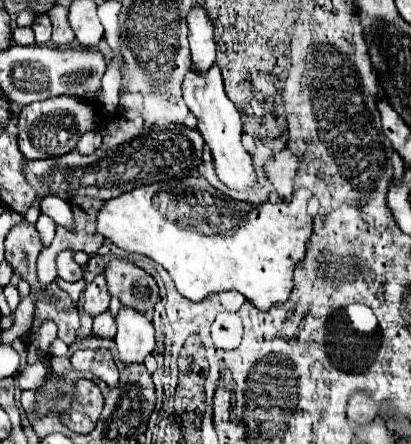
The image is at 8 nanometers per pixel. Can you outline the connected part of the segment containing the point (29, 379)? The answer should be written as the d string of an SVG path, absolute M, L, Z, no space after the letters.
M34 363L34 365L26 365L20 375L18 375L18 387L22 391L26 389L38 389L44 383L46 377L46 369L42 363Z

